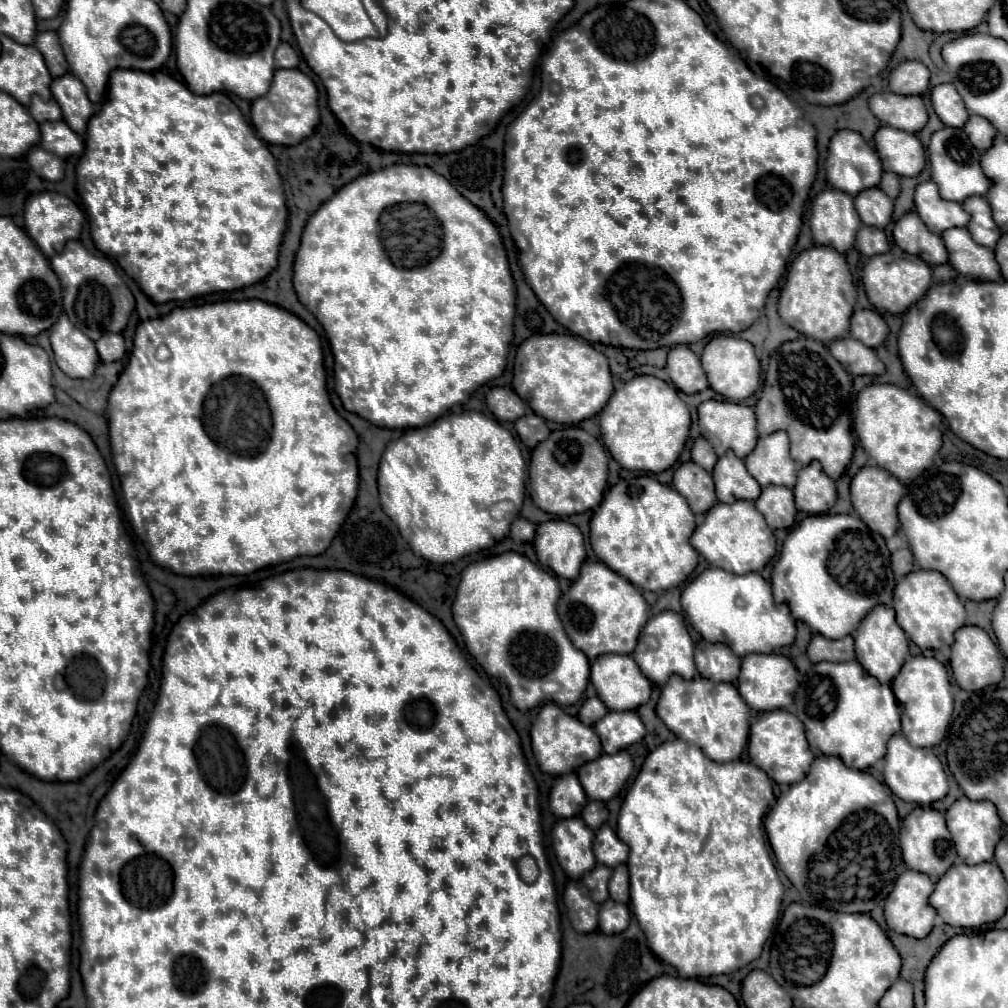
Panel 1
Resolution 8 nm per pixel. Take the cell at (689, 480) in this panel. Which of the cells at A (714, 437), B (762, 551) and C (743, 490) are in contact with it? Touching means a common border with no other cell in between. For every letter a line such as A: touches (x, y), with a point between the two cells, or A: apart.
A: apart
B: touches (709, 508)
C: touches (713, 486)

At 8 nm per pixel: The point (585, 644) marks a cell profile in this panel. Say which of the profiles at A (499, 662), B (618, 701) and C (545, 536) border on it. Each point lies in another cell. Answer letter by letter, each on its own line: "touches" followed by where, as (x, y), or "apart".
A: touches (565, 632)
B: touches (612, 653)
C: touches (579, 570)

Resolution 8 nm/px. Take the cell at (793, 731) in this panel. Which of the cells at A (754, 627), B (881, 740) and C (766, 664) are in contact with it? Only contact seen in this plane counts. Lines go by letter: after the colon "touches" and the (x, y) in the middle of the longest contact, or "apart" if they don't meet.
A: apart
B: touches (804, 730)
C: touches (772, 709)

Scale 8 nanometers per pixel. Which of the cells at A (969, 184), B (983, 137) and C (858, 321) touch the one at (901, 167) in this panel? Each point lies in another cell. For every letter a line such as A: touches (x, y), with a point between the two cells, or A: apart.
A: touches (926, 157)
B: apart
C: apart

